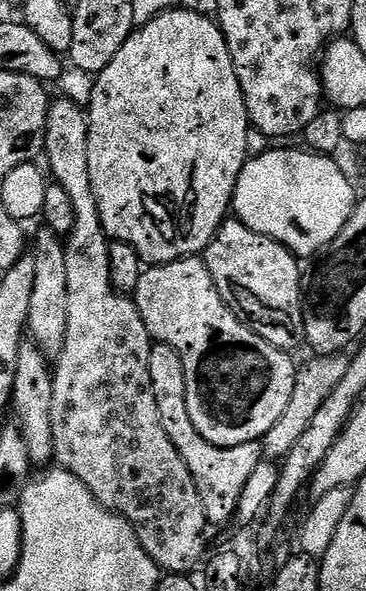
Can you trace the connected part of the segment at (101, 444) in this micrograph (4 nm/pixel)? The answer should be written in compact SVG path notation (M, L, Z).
M54 99L49 106L47 114L47 130L45 131L45 150L44 159L49 159L48 171L53 171L52 179L59 185L63 186L63 190L67 190L67 195L71 198L71 206L73 207L73 225L71 230L64 237L65 257L67 258L67 338L63 342L63 350L55 358L55 367L53 368L53 389L55 395L51 397L51 438L53 439L53 458L60 467L65 468L71 474L75 474L75 478L79 478L79 482L83 482L83 486L87 486L87 490L91 490L91 494L95 494L95 498L104 508L111 510L115 514L119 514L122 518L133 526L135 534L139 538L139 542L143 546L143 550L147 550L147 554L165 574L189 574L192 568L202 563L206 559L205 552L205 528L207 529L207 521L205 519L205 511L203 510L203 502L199 502L199 490L195 490L195 482L191 478L191 470L187 470L183 458L179 458L179 450L175 450L171 438L167 438L167 430L163 430L163 422L159 422L159 406L155 406L155 390L151 390L151 370L147 370L147 358L151 358L151 350L154 341L149 335L147 326L143 322L143 318L139 314L136 303L126 293L117 291L116 286L111 282L111 254L109 253L109 245L111 243L108 236L103 230L103 222L99 218L99 206L95 202L95 190L91 190L91 174L87 166L87 142L89 141L89 118L84 107L81 108L73 100L57 100Z

